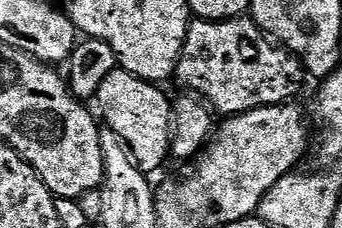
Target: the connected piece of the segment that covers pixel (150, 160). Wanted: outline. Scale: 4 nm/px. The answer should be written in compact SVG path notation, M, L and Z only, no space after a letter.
M118 67L109 74L109 78L105 78L105 82L101 82L97 97L102 123L119 135L131 153L135 167L148 174L154 174L169 160L173 139L173 104L170 99L167 101L166 94L159 88L162 87L158 83L142 80Z

